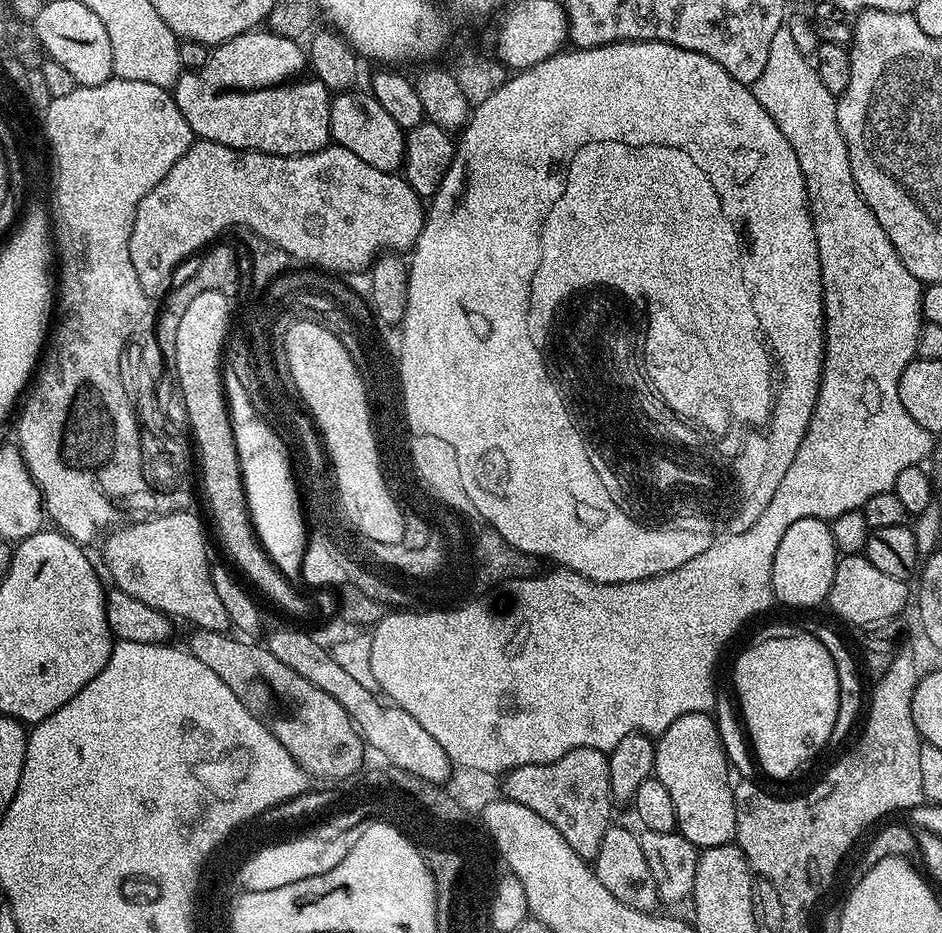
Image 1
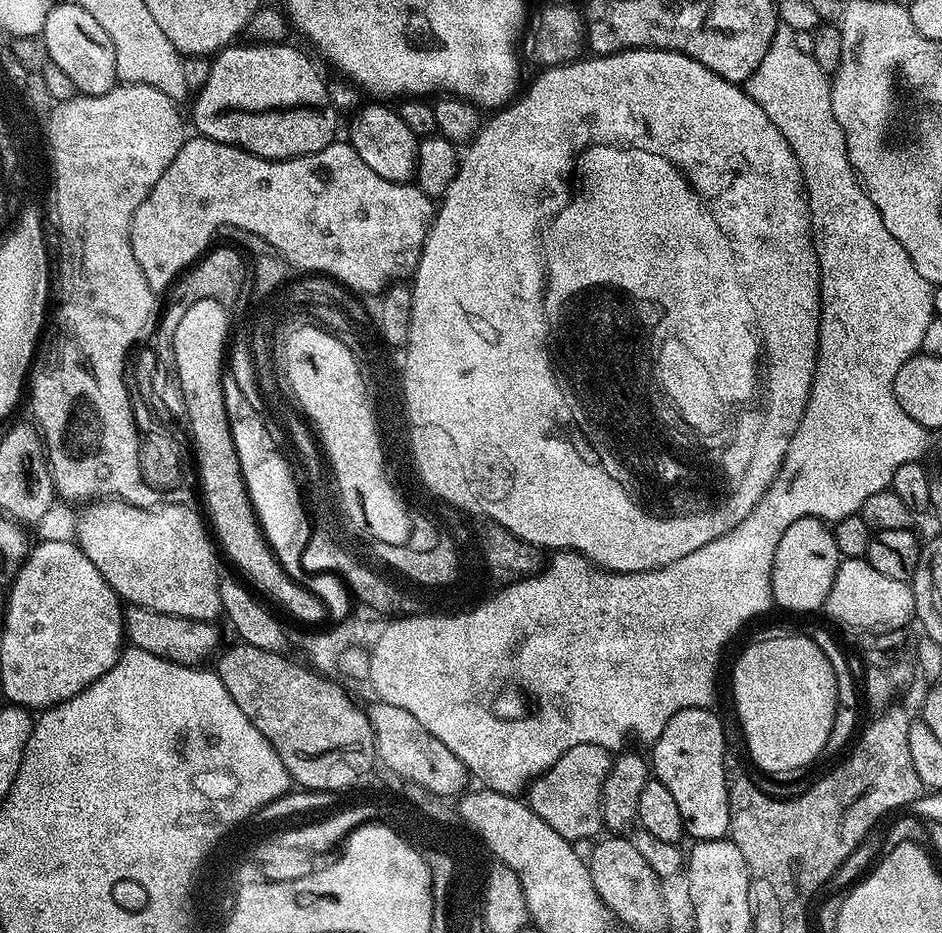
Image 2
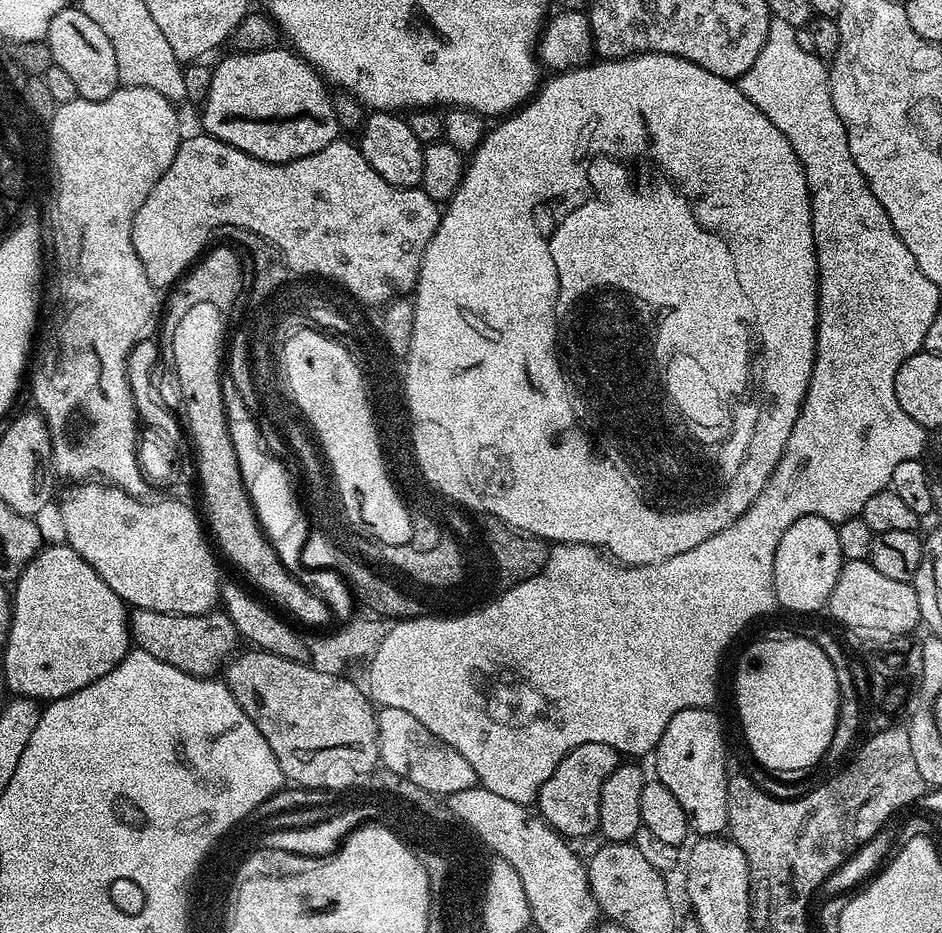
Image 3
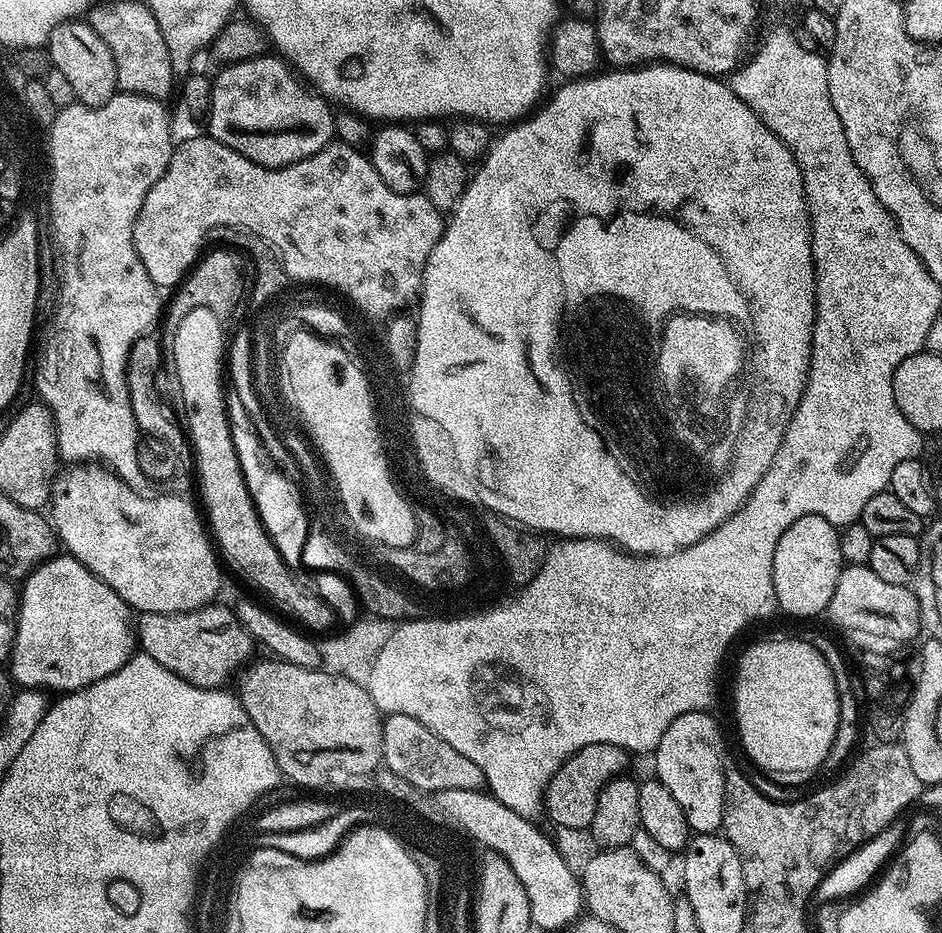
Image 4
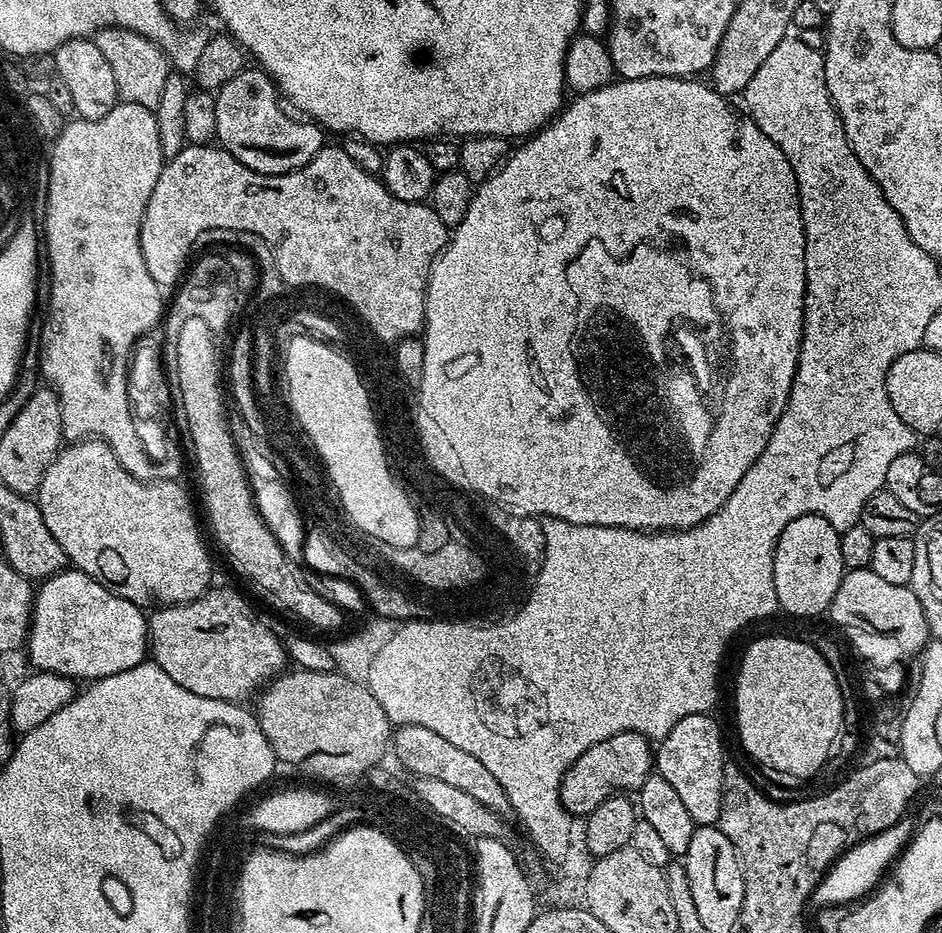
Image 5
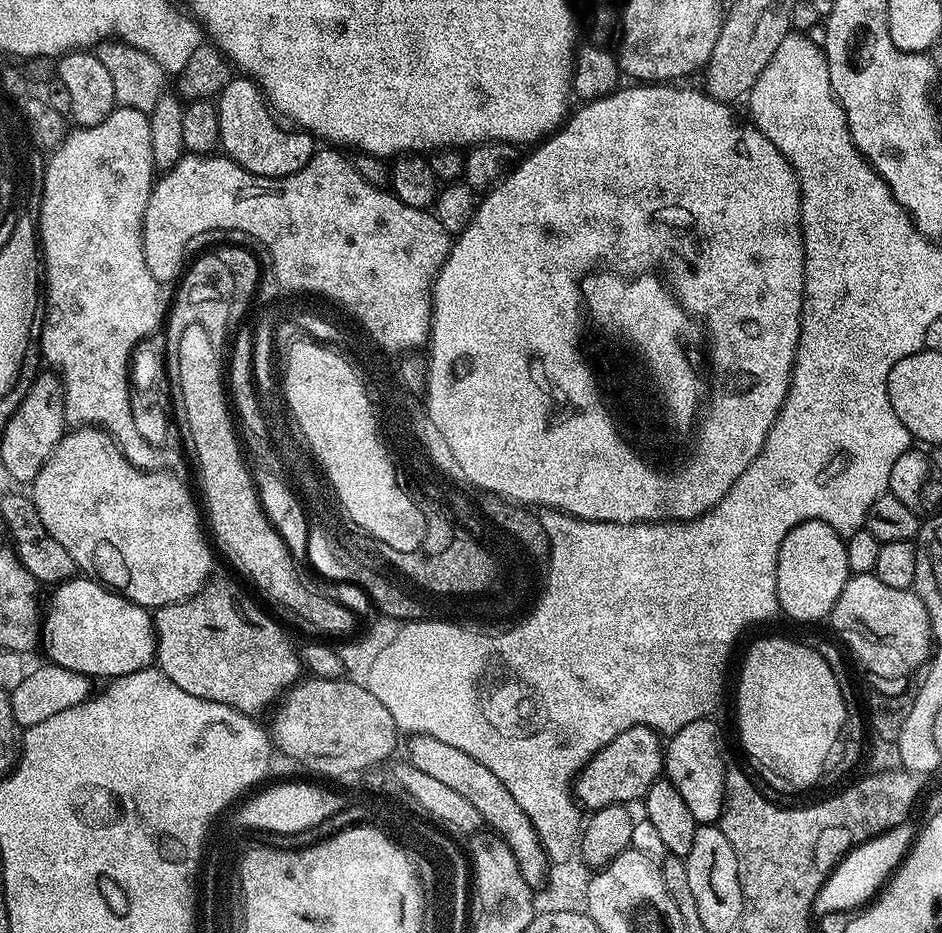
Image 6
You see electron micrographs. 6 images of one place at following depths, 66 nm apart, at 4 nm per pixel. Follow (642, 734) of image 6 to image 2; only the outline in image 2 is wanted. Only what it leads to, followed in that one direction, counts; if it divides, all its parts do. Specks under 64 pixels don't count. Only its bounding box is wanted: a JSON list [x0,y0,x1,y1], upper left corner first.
[528,744,613,842]

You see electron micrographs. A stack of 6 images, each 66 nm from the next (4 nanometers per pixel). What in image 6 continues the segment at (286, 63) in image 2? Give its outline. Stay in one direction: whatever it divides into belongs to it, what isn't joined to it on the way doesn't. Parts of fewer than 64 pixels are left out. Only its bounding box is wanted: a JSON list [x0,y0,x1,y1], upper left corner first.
[218,79,318,178]

